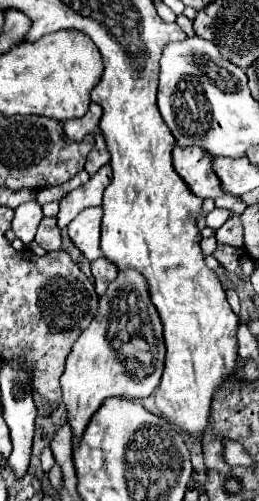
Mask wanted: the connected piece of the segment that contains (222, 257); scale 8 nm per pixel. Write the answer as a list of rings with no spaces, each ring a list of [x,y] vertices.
[[[219,244],[213,256],[219,260],[219,264],[221,264],[225,270],[233,272],[235,276],[241,276],[241,270],[239,270],[239,248],[221,246],[221,244]]]

